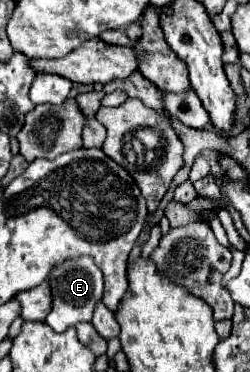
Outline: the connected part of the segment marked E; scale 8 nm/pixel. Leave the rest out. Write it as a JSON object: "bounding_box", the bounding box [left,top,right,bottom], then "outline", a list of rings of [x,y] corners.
{"bounding_box":[46,255,104,333],"outline":[[[88,255],[78,257],[78,259],[66,259],[66,263],[60,263],[58,267],[54,267],[54,271],[50,273],[48,283],[50,283],[50,291],[54,295],[54,301],[52,301],[50,315],[46,317],[46,323],[54,331],[62,333],[70,325],[76,325],[76,323],[92,319],[94,307],[102,299],[102,287],[104,287],[102,271],[96,267],[94,259],[90,259]]]}

